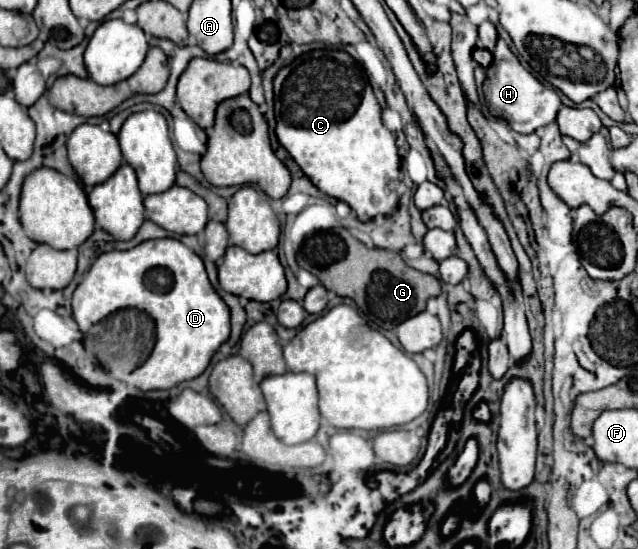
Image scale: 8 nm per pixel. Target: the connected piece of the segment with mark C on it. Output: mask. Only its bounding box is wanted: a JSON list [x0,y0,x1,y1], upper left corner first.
[274,51,400,221]

